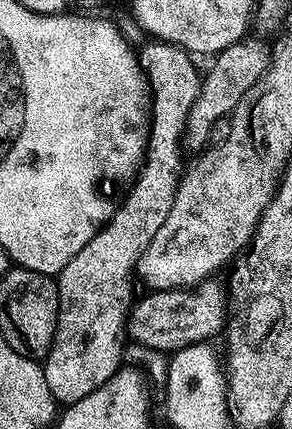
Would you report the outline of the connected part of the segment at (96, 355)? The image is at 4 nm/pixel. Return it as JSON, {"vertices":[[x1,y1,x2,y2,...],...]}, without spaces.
{"vertices":[[149,40,142,50,139,50,139,61,141,70,145,73,145,80,149,84,149,93,151,95,151,113,149,115,149,145,145,147,145,160,141,164,141,171,137,173,137,178,133,181,132,188,129,189,125,199,117,210,111,216,111,220,105,223,95,236,91,236,91,240,87,240,87,244,83,244,83,248,79,248,77,255,61,269,61,273,56,275,57,291,59,292,59,312,57,313,57,327,55,328,55,340,51,344,49,354,43,359,45,367,45,375,47,376,48,387,51,388,51,394,55,401,62,407,75,404,75,400,83,400,87,396,91,396,91,392,95,392,95,388,99,388,103,384,107,384,107,380,111,380,111,376,116,370,122,369,121,362,121,345,127,342,127,323,129,321,129,309,133,307,135,301,135,293,133,294,133,282,135,283,135,275,137,273,137,262,143,256,143,252,147,248,147,244,151,244,151,236,155,236,155,232,159,232,159,228,163,228,163,220,167,220,167,215,171,213,171,204,175,204,175,192,177,185,181,182,183,173,183,165,181,166,181,146,183,150,183,139,185,137,185,125,187,118,191,112,191,106,195,104,195,100,199,96,201,82,203,79,202,71,197,71,194,55,182,46,176,46,171,42,160,42,158,40]]}

